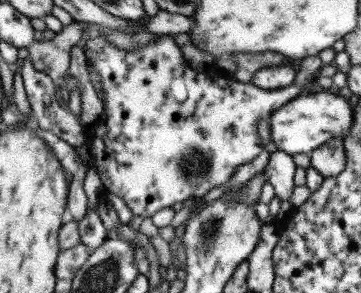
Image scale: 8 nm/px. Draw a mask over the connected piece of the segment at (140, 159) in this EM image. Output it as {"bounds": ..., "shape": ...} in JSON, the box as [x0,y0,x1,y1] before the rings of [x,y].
{"bounds":[85,34,305,217],"shape":[[[92,34],[87,41],[85,41],[85,54],[87,61],[91,61],[91,67],[97,75],[97,83],[101,87],[101,97],[103,97],[103,111],[99,119],[91,124],[87,125],[87,141],[89,141],[89,161],[88,166],[90,166],[99,178],[104,183],[106,193],[111,193],[111,195],[117,195],[121,197],[125,202],[125,205],[130,209],[132,215],[139,215],[139,217],[150,217],[159,211],[159,209],[165,209],[165,207],[170,207],[173,203],[181,203],[186,199],[191,198],[201,198],[209,189],[213,187],[219,187],[221,183],[225,183],[240,165],[245,165],[249,163],[252,159],[255,159],[261,151],[263,151],[263,145],[261,144],[261,137],[257,134],[257,121],[259,119],[265,119],[269,117],[275,109],[279,109],[285,103],[290,102],[293,98],[303,95],[305,93],[304,87],[299,87],[295,83],[287,86],[281,87],[281,89],[273,90],[263,90],[251,83],[239,83],[234,79],[233,76],[222,71],[216,65],[206,66],[203,71],[210,79],[204,77],[201,79],[199,73],[193,73],[193,75],[187,75],[183,73],[186,62],[181,56],[181,51],[177,44],[175,44],[175,35],[159,35],[149,41],[146,45],[139,48],[131,48],[131,50],[121,50],[115,48],[111,42],[106,41],[104,37],[98,34]]]}

